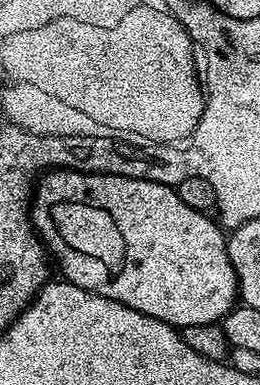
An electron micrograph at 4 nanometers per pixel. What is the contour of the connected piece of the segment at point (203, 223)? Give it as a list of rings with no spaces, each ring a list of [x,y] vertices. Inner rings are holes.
[[[79,168],[75,169],[54,169],[52,171],[46,172],[46,177],[42,176],[40,180],[36,182],[35,185],[35,200],[31,205],[31,220],[33,223],[33,228],[37,230],[42,241],[45,242],[45,248],[51,254],[52,260],[57,261],[61,264],[61,269],[63,272],[64,280],[70,281],[72,285],[78,285],[83,287],[87,291],[91,291],[95,295],[103,295],[107,299],[115,299],[119,303],[123,303],[127,307],[131,307],[135,311],[139,311],[143,315],[151,315],[155,319],[159,319],[163,323],[176,327],[178,330],[186,329],[192,325],[198,325],[199,323],[217,323],[220,322],[235,306],[239,301],[239,294],[237,291],[237,276],[235,275],[235,267],[231,265],[231,259],[229,258],[229,243],[226,234],[223,232],[221,234],[221,229],[212,221],[212,216],[209,213],[200,213],[195,211],[191,207],[187,207],[187,203],[183,203],[183,199],[179,199],[176,188],[172,184],[163,181],[148,181],[147,179],[135,179],[134,177],[124,177],[123,175],[107,175],[106,173],[95,173],[92,171],[82,171]]]

